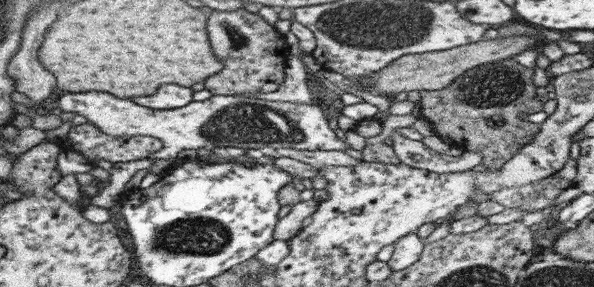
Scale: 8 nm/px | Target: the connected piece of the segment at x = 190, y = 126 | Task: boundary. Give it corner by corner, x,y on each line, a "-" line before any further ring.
81,92
63,94
58,100
58,108
63,112
73,112
84,116
100,132
108,136
151,136
162,143
162,148
146,156
146,160
177,161
177,154
188,149
211,151
213,148
233,147
241,149
261,149
271,147
294,150
339,150
345,151
348,144
337,139
329,129
326,117
319,105
312,103
271,102
241,95
213,96
203,101
191,101
185,106
155,111
131,100
121,100
105,92

